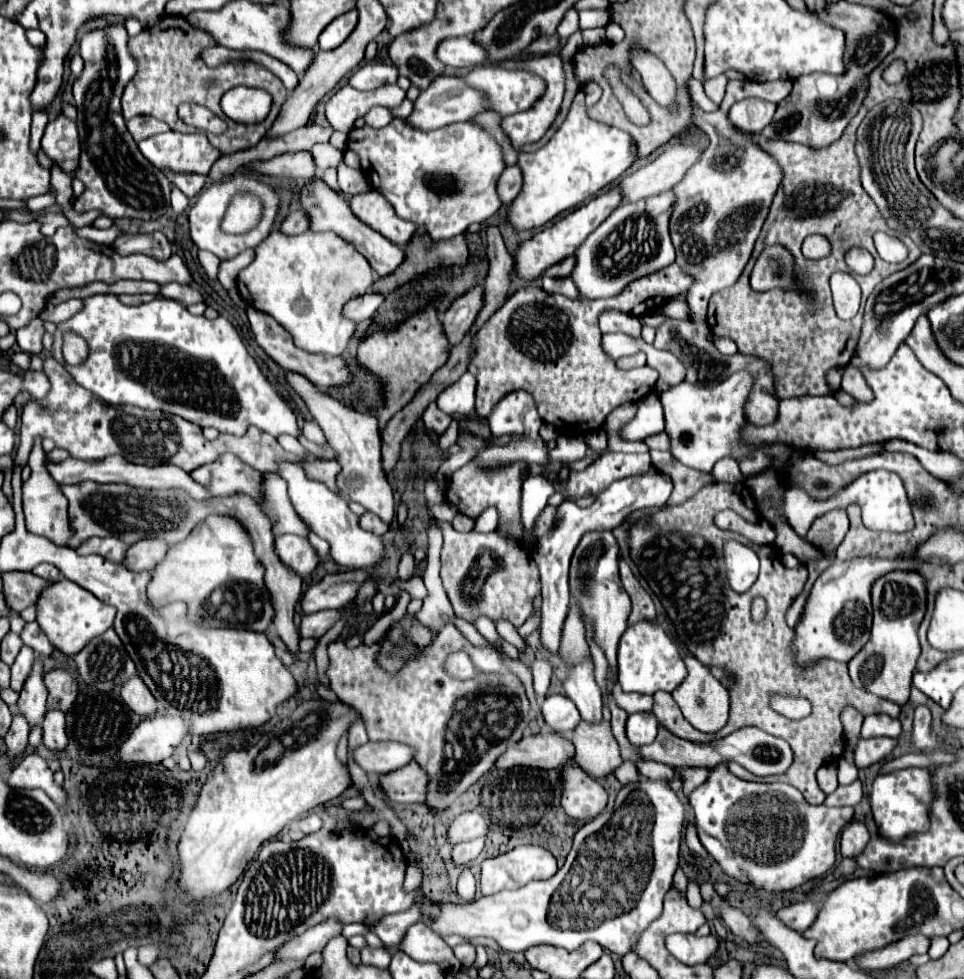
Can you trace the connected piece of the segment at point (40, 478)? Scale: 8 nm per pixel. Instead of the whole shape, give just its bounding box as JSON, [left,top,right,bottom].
[23,438,71,544]

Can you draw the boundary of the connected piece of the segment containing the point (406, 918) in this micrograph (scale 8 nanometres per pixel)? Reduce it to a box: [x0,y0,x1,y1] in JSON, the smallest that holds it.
[371,884,427,948]

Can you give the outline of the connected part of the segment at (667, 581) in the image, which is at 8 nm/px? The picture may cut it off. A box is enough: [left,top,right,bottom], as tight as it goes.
[631,484,883,804]

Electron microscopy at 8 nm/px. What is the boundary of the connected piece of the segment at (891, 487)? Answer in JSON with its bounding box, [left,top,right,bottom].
[783,470,913,534]

